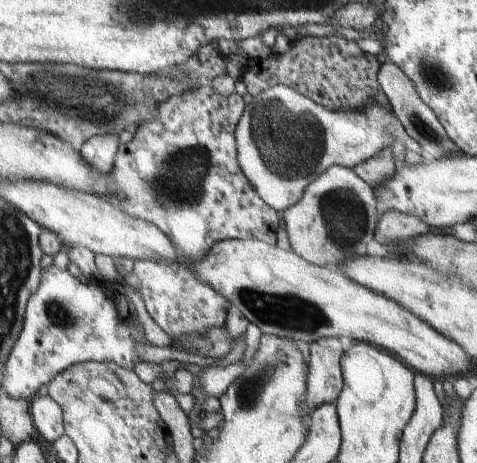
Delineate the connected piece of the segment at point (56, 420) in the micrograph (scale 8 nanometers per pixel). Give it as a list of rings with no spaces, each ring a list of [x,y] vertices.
[[[35,395],[31,400],[32,418],[35,419],[38,437],[46,444],[52,444],[64,434],[63,412],[57,402],[47,396]]]

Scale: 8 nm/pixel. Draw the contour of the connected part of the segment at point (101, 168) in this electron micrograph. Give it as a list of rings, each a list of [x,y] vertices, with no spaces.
[[[97,134],[80,151],[85,161],[99,173],[109,173],[119,147],[118,136]]]

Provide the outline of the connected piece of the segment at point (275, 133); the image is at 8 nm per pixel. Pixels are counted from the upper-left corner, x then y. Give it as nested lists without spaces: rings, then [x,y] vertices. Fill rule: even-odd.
[[[277,83],[270,89],[262,91],[253,97],[240,117],[239,124],[235,128],[235,139],[238,143],[239,165],[243,173],[251,181],[251,185],[263,197],[274,210],[285,211],[300,200],[306,188],[316,178],[322,177],[326,169],[340,165],[353,169],[361,162],[367,161],[375,154],[382,152],[387,147],[393,148],[398,142],[405,149],[420,153],[420,145],[407,133],[403,124],[398,120],[391,105],[383,105],[378,101],[372,101],[365,109],[356,110],[326,110],[322,104],[312,102],[304,94],[295,92],[286,84]]]

